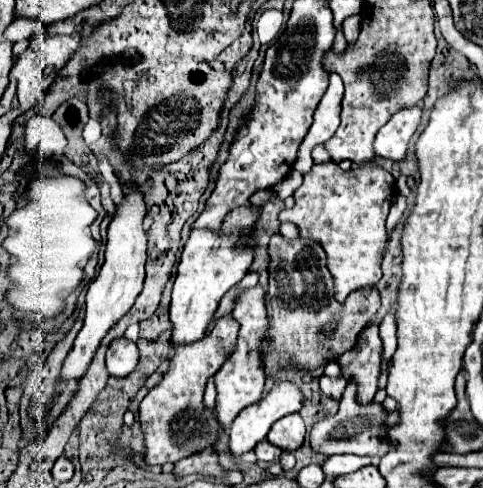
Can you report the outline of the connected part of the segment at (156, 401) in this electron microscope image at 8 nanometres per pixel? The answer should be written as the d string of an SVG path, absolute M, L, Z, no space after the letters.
M225 314L215 320L213 330L201 340L175 348L173 358L169 360L169 370L165 372L159 386L149 390L139 406L141 424L145 430L145 460L147 464L165 464L177 462L185 456L191 456L203 448L209 448L217 440L217 418L203 406L203 392L207 378L213 376L237 342L239 324L231 314Z

